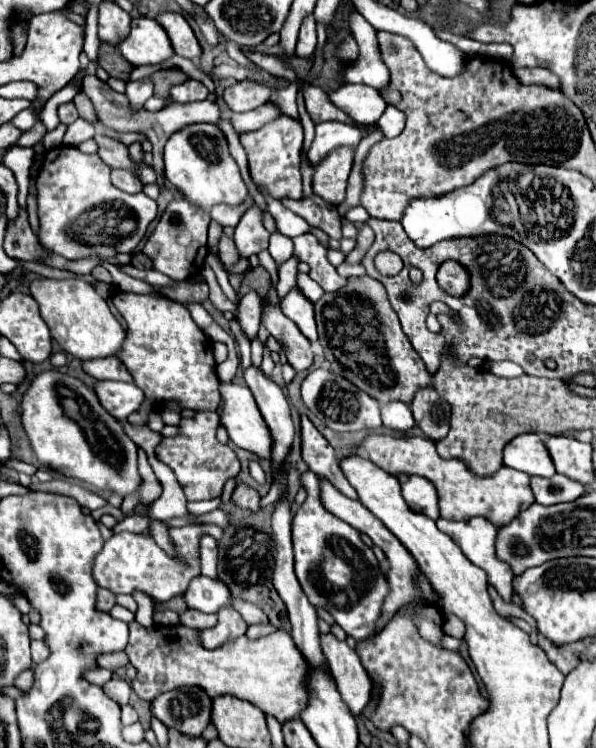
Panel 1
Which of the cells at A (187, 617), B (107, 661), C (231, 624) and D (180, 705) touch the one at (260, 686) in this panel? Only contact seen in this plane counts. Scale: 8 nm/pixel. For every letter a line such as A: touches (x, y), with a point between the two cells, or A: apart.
A: touches (189, 627)
B: touches (126, 656)
C: touches (217, 646)
D: touches (182, 687)

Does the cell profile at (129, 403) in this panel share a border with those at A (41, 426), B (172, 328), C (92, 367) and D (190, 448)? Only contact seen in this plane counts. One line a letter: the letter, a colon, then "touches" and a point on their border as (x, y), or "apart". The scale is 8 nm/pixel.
A: touches (103, 406)
B: touches (140, 389)
C: touches (115, 380)
D: apart

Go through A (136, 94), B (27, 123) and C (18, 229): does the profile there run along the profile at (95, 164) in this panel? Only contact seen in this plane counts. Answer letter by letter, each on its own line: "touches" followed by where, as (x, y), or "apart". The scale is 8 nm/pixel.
A: apart
B: apart
C: touches (43, 246)

